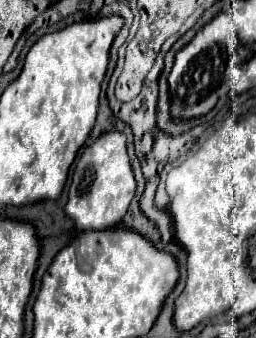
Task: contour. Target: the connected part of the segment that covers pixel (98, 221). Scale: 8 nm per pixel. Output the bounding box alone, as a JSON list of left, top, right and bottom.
[64,132,136,230]

